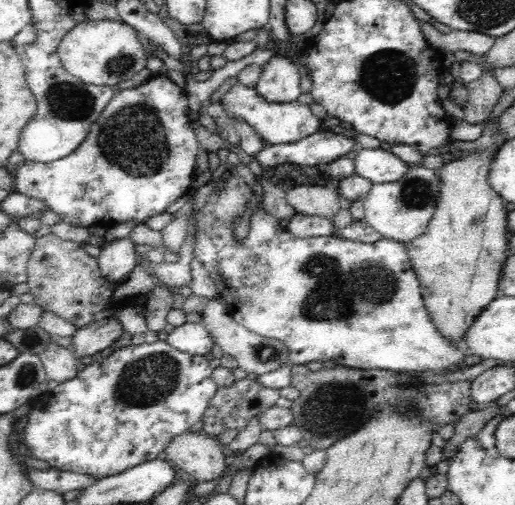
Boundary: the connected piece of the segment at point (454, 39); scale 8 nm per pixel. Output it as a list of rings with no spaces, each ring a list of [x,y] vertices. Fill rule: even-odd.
[[[419,20],[419,24],[427,42],[440,47],[443,51],[457,51],[458,49],[470,52],[476,56],[484,55],[495,42],[495,37],[478,31],[452,30],[450,33],[434,31],[434,26]]]

